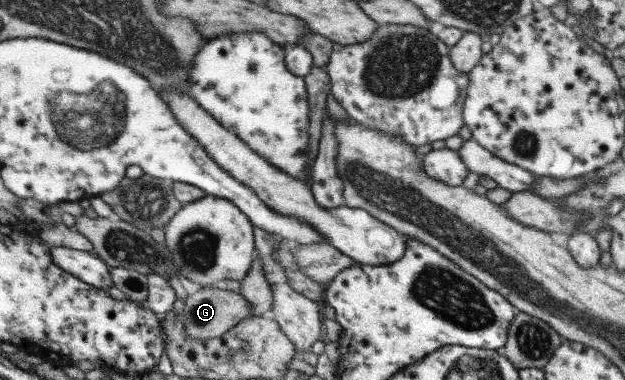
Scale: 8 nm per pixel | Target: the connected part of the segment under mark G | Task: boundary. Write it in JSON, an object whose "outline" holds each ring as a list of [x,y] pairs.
{"outline":[[[223,285],[201,288],[193,294],[189,294],[183,309],[184,326],[186,334],[193,339],[211,339],[222,336],[241,320],[251,316],[251,302],[240,293],[227,290]]]}

